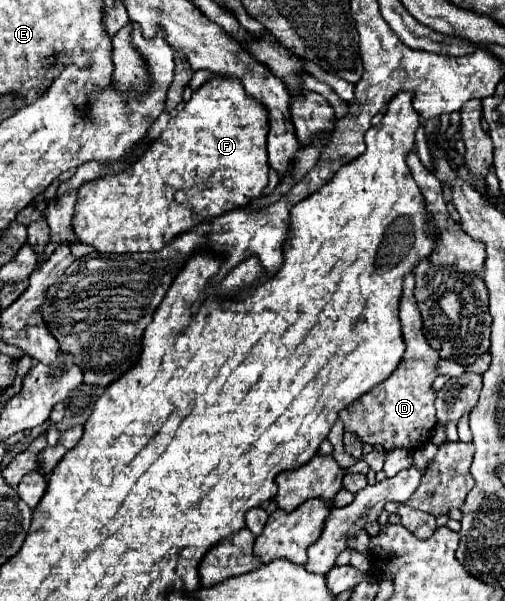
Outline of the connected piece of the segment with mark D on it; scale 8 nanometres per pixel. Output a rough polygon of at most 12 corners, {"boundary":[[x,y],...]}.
{"boundary":[[404,276],[400,366],[338,416],[362,442],[420,448],[436,426],[438,352]]}

